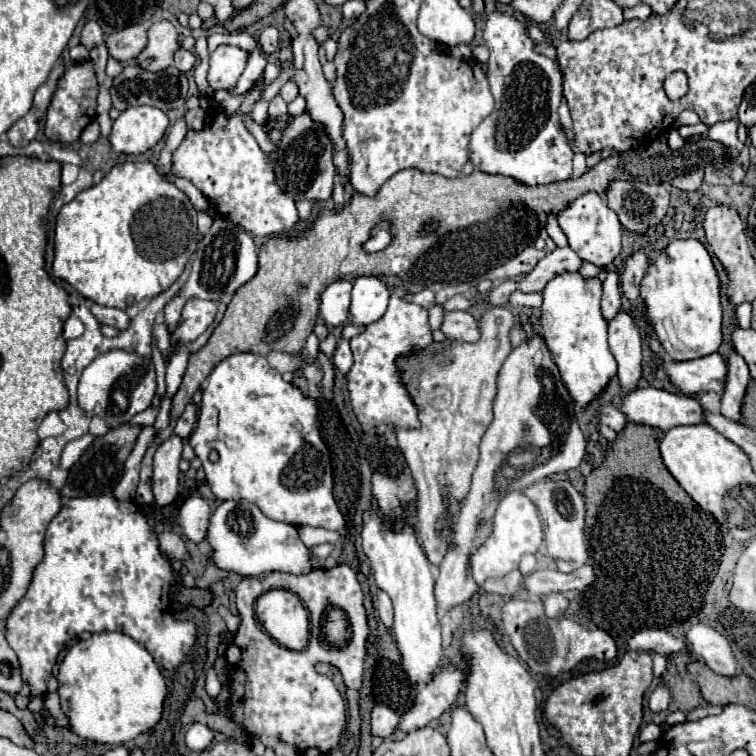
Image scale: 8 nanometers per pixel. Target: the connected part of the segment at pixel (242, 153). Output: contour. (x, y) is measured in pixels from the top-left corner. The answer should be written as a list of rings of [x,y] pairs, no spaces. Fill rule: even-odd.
[[[253,87],[247,91],[235,113],[213,113],[203,129],[187,131],[183,143],[173,151],[171,173],[189,179],[197,189],[201,189],[221,217],[227,217],[251,235],[273,237],[295,227],[299,215],[295,201],[285,197],[281,187],[275,183],[275,155],[267,155],[245,125],[245,115],[253,111],[253,105],[261,95],[263,89]]]

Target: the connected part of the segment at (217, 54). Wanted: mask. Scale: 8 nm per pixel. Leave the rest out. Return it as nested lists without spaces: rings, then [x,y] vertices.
[[[231,45],[217,47],[209,59],[209,77],[207,77],[209,85],[215,91],[233,89],[247,65],[247,59],[249,59],[249,53],[239,47],[231,47]]]

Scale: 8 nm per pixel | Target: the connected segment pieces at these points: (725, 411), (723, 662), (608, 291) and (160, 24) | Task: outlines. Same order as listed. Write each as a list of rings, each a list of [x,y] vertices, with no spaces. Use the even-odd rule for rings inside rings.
[[[731,351],[727,357],[727,377],[721,393],[721,415],[733,421],[741,419],[741,403],[749,381],[751,381],[751,375],[745,359],[739,353]]]
[[[697,623],[685,631],[685,641],[689,645],[689,651],[697,655],[715,673],[727,677],[739,673],[737,659],[733,657],[727,639],[715,629]]]
[[[611,271],[607,273],[607,279],[603,281],[603,299],[601,299],[601,311],[605,319],[613,319],[617,311],[621,309],[621,285],[619,285],[619,273]]]
[[[157,21],[147,31],[147,45],[135,57],[135,65],[145,71],[163,71],[173,65],[173,53],[179,49],[177,31],[171,21]]]

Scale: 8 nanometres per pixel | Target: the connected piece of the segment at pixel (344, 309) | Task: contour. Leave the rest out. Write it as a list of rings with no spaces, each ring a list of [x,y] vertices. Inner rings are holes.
[[[335,281],[331,283],[325,293],[321,295],[319,313],[325,319],[327,327],[345,327],[349,323],[349,297],[351,297],[351,283],[349,281]]]

